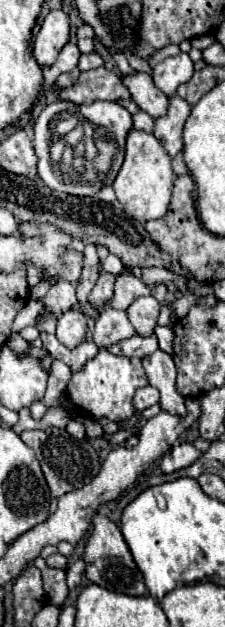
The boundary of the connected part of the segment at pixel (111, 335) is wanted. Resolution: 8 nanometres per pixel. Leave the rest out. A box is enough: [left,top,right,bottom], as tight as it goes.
[94,308,136,346]

